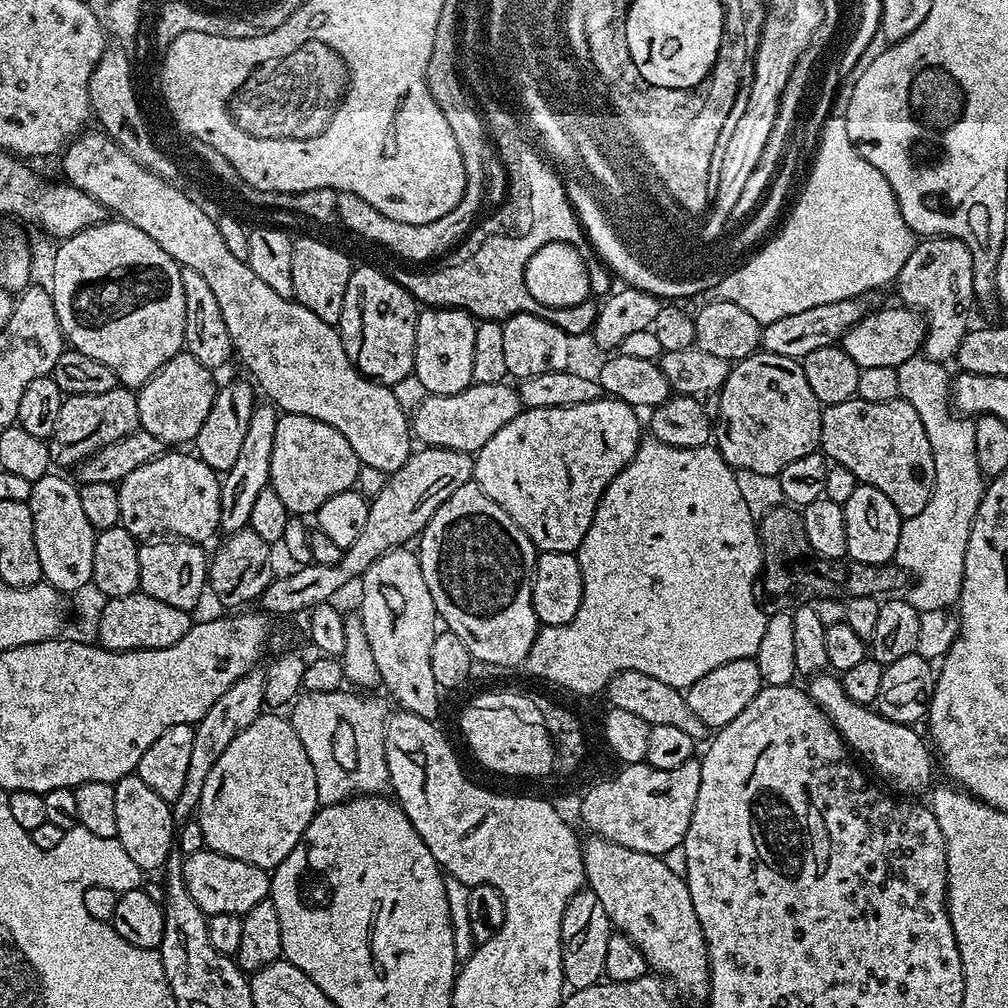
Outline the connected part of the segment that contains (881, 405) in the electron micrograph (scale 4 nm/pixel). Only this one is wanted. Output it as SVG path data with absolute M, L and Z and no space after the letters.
M853 398L827 405L820 417L820 448L832 464L846 466L846 470L850 470L850 474L854 474L859 483L882 490L882 494L894 502L902 518L922 514L934 490L934 454L930 454L930 438L926 438L926 426L922 426L922 418L918 418L914 406L899 398L890 402L866 402Z

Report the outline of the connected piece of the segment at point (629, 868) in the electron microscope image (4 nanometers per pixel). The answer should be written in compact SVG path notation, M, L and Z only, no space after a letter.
M589 835L587 839L582 844L584 879L587 887L598 898L598 902L602 902L613 929L617 933L629 936L634 946L642 950L649 969L667 981L673 989L676 987L682 995L689 996L692 1000L707 1001L712 991L712 970L708 966L708 947L704 941L702 926L698 922L698 914L694 914L694 902L690 902L687 879L674 874L674 870L666 866L663 858L654 854L618 846L601 836Z

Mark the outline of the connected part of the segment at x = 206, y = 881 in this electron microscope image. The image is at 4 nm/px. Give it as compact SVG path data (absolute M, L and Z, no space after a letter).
M207 850L184 856L184 877L190 898L198 902L205 916L214 914L238 914L243 916L258 902L269 899L270 876L265 869L250 866L250 862L238 862L238 858L223 856Z

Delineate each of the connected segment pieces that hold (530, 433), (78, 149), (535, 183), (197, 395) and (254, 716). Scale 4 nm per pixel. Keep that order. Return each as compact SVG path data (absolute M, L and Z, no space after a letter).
M601 398L594 402L582 402L582 406L524 408L510 422L506 422L506 426L502 426L502 430L498 430L498 434L494 434L494 438L490 438L490 442L486 442L486 446L482 446L480 451L475 453L474 483L490 499L498 502L498 506L502 506L502 510L506 510L506 514L510 514L510 518L514 518L514 522L518 522L520 529L528 535L532 545L540 552L575 553L582 542L582 538L586 538L586 530L590 530L590 522L594 518L594 510L598 506L598 502L602 498L606 486L610 486L610 482L615 476L634 458L636 447L639 446L642 439L642 433L640 433L640 428L642 432L642 420L639 420L636 416L639 416L637 409L633 408L632 405L611 398Z
M85 130L71 141L65 147L62 153L64 159L64 176L63 179L67 183L73 184L75 188L80 188L86 194L90 194L94 198L98 198L98 202L102 202L102 206L112 214L115 214L119 219L125 220L127 224L138 226L138 230L150 234L150 238L154 238L154 242L158 242L158 246L162 246L162 250L166 250L166 254L170 254L170 258L174 258L176 263L181 267L197 270L202 278L209 283L210 290L214 293L214 299L218 302L218 307L222 309L222 318L226 322L226 330L230 330L230 342L232 343L232 350L235 359L241 360L242 363L248 367L247 375L254 381L255 387L260 388L265 392L267 399L275 404L277 409L284 414L302 414L314 418L318 422L326 422L326 426L334 426L334 430L338 430L338 434L342 434L342 438L346 438L346 442L350 442L350 446L354 450L354 454L360 459L361 465L365 469L378 472L381 474L391 474L398 471L400 467L406 462L409 455L414 451L414 436L410 431L410 416L404 407L398 402L398 398L394 398L391 387L386 384L378 384L374 380L369 380L367 376L358 371L356 366L350 362L350 358L346 354L346 350L340 341L340 333L333 325L322 322L322 318L318 318L318 314L310 314L310 310L306 310L306 306L302 306L295 300L295 298L288 299L272 290L270 286L256 275L254 270L249 265L234 256L226 247L225 239L222 238L221 231L218 230L216 220L209 216L209 214L198 204L196 204L186 193L180 189L175 188L177 185L170 180L163 180L158 174L154 174L149 168L144 168L137 160L132 158L130 154L118 145L108 136L107 132L103 130Z
M486 86L481 89L480 94L487 98L489 102L487 108L485 106L484 112L486 115L486 125L488 135L495 145L496 151L500 155L500 160L504 164L504 169L507 172L507 189L504 192L502 199L500 201L501 204L497 206L496 209L493 210L492 213L489 214L488 217L481 219L479 223L472 228L470 232L462 240L460 240L457 250L453 256L448 256L444 260L444 265L441 268L430 268L432 266L425 267L425 272L400 272L395 273L394 278L402 285L402 287L407 290L412 299L416 301L417 305L427 306L430 308L462 308L466 306L470 306L470 311L468 311L468 315L473 318L479 318L480 320L498 320L505 321L509 316L517 316L520 312L531 312L533 309L532 300L528 299L528 264L530 264L530 260L534 258L534 256L538 256L544 248L546 248L546 240L550 240L550 238L568 238L568 240L576 240L576 242L582 242L582 246L585 246L588 250L591 249L590 243L588 241L588 237L585 235L584 229L581 227L579 219L575 214L575 210L572 208L570 201L567 198L567 192L564 189L564 181L562 179L561 173L556 173L551 163L537 149L534 147L533 141L532 144L528 140L524 140L524 128L525 125L522 123L521 117L516 117L514 113L507 112L506 109L503 108L502 105L499 104L498 101L495 100L496 96L491 92L490 87Z
M186 350L180 351L136 392L139 427L166 446L184 446L187 440L195 441L202 422L206 422L206 414L210 414L210 406L214 406L218 380L212 376L215 376L213 369L202 366Z
M253 670L238 678L238 682L234 682L234 686L230 686L230 690L226 690L226 694L222 694L222 698L218 698L210 710L206 710L204 717L194 726L194 747L190 749L186 783L182 786L182 794L178 794L172 804L173 821L183 822L199 809L202 786L206 786L206 777L210 775L210 770L214 770L214 762L222 758L226 746L230 746L230 742L234 742L234 738L238 738L238 734L242 734L250 722L257 720L265 708L264 672Z

